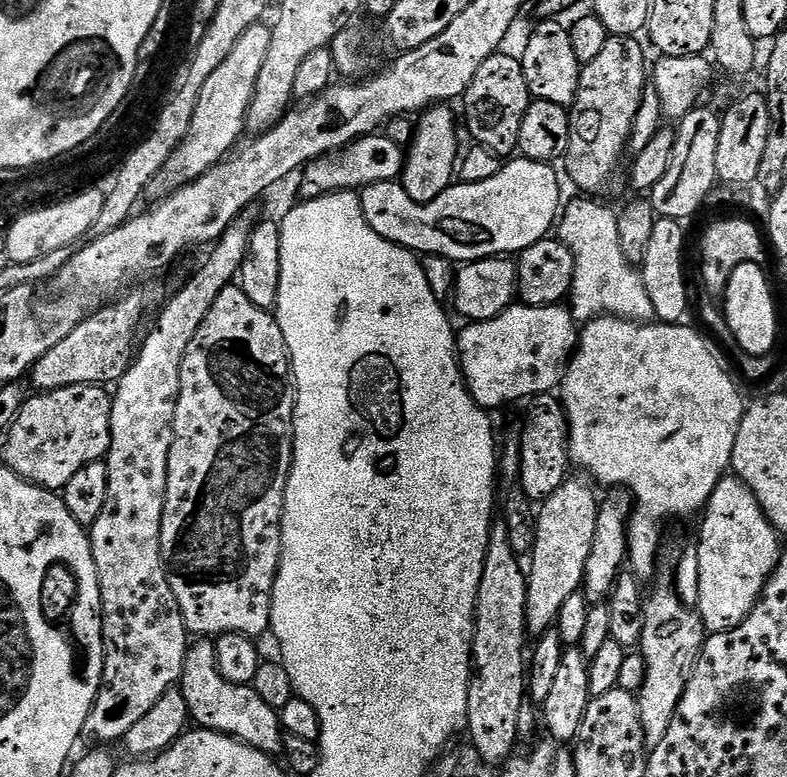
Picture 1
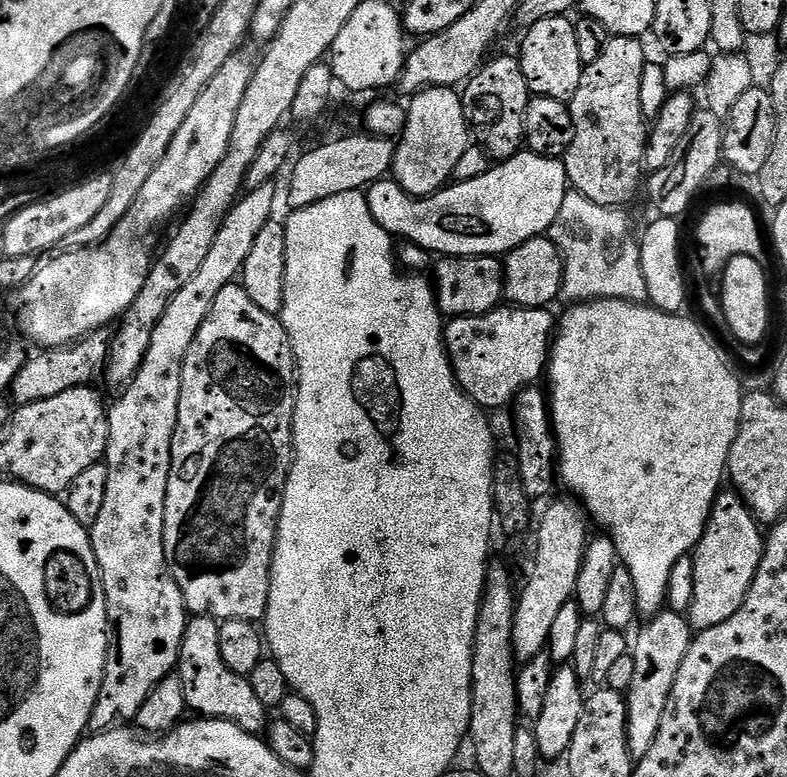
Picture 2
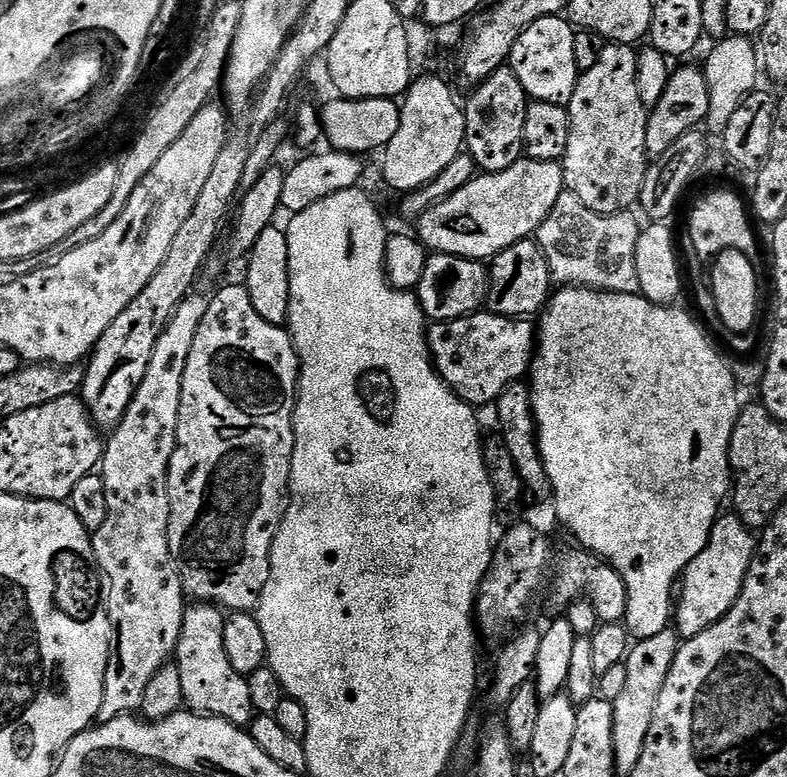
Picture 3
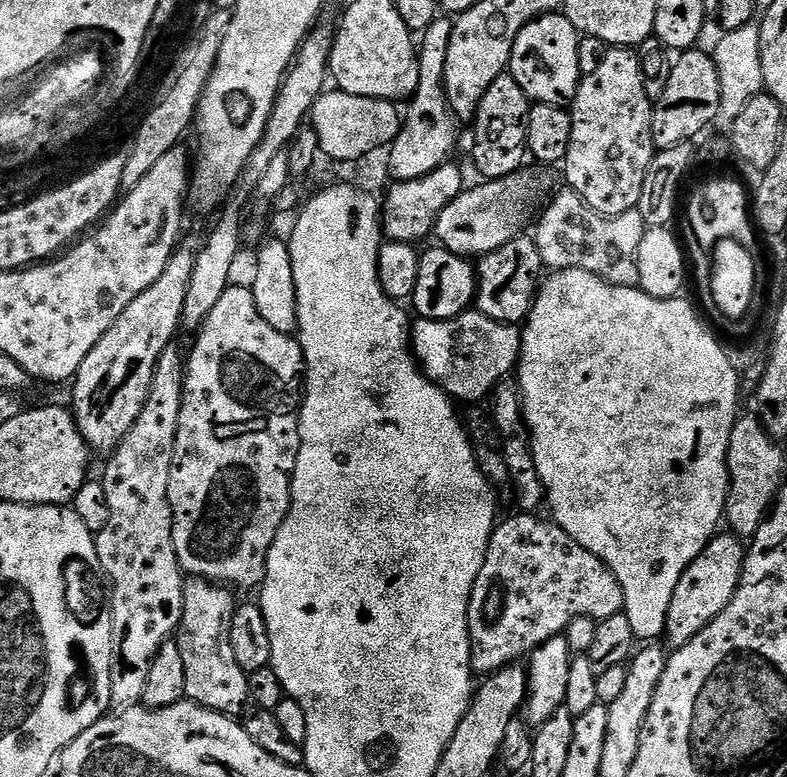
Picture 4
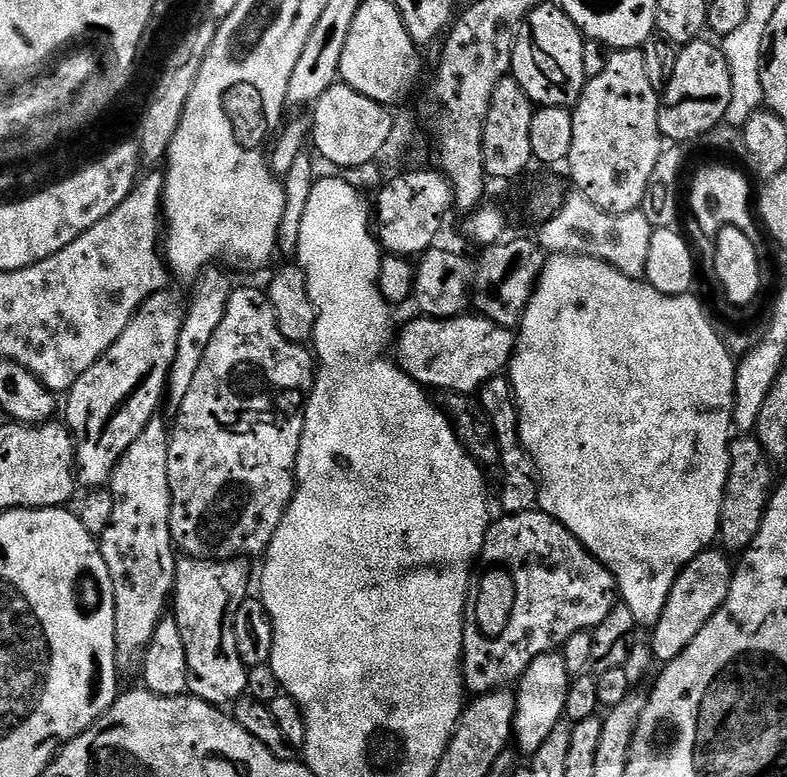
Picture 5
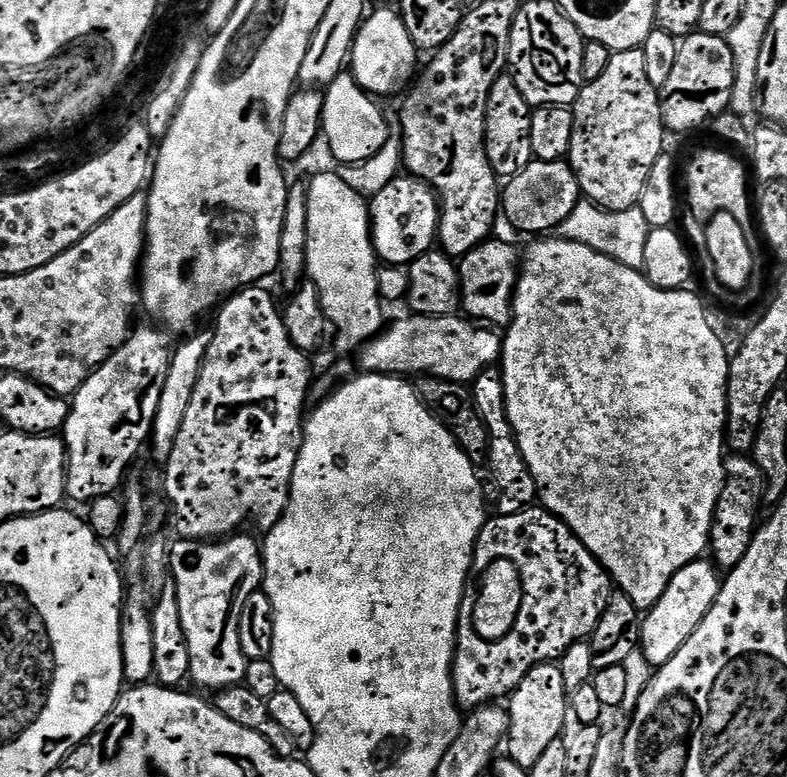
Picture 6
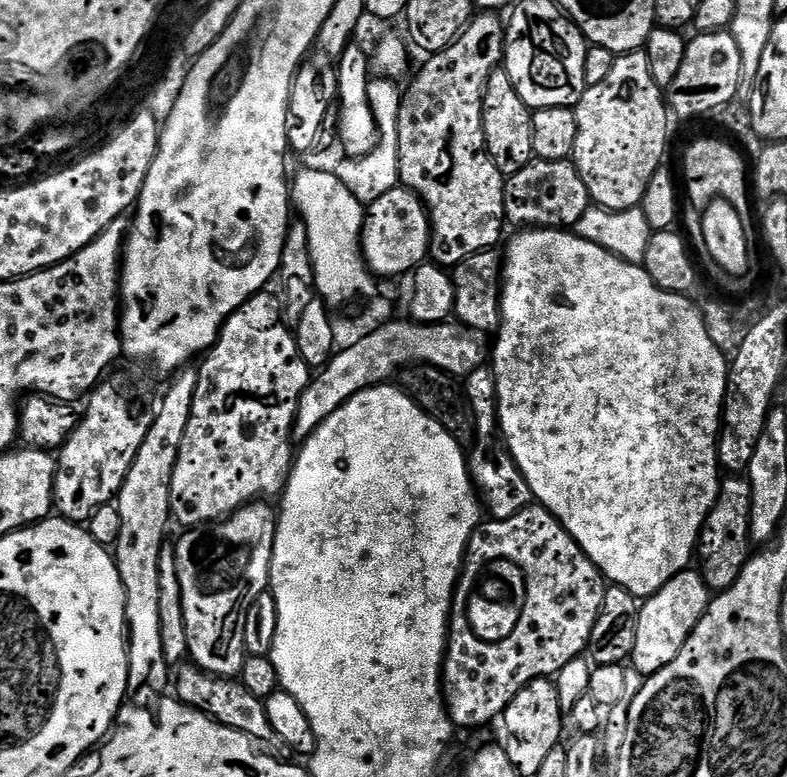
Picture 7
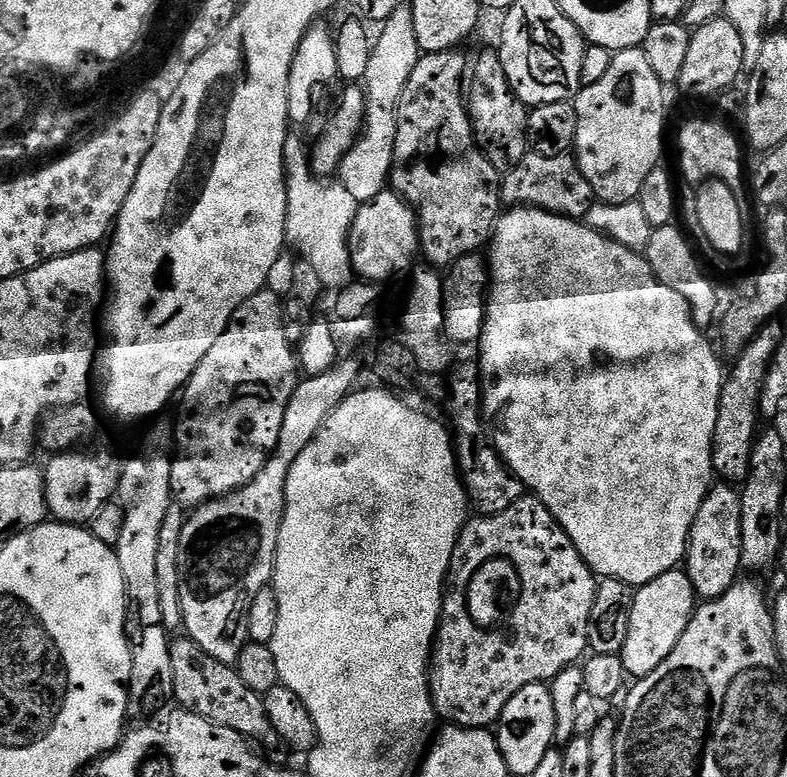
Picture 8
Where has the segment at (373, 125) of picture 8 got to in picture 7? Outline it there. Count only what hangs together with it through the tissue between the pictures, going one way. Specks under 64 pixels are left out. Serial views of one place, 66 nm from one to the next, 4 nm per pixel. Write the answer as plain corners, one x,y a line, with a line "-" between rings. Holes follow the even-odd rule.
372,78
368,82
368,98
374,122
377,123
377,145
365,156
344,158
334,168
334,173
354,197
364,206
370,205
376,198
400,184
398,170
398,110
400,109
401,89
395,79

